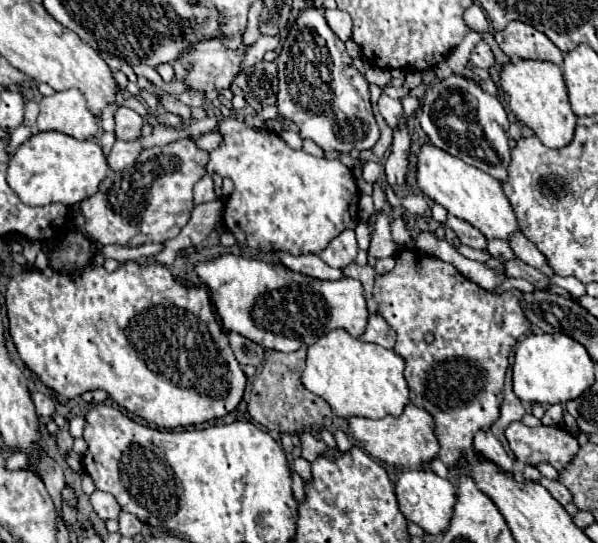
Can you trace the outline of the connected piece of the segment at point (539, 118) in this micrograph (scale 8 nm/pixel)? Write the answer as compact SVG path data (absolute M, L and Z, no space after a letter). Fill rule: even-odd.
M537 60L509 62L501 72L501 88L507 96L511 112L519 118L519 122L529 126L547 148L563 148L573 140L577 116L567 102L563 70L559 66Z

